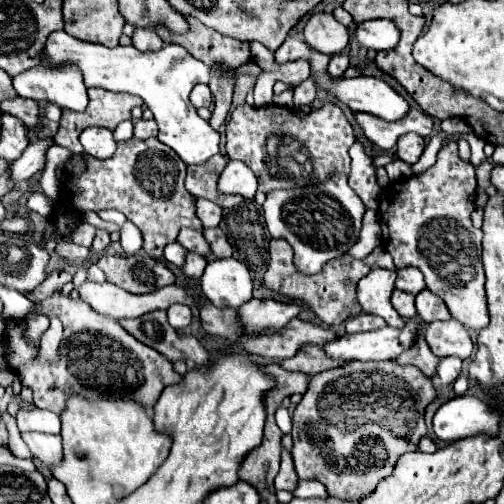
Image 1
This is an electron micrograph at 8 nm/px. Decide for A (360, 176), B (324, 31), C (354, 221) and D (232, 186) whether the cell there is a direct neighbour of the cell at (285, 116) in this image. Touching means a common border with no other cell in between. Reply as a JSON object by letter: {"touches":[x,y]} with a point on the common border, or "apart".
{"A":{"touches":[350,157]},"B":"apart","C":{"touches":[308,184]},"D":{"touches":[249,168]}}

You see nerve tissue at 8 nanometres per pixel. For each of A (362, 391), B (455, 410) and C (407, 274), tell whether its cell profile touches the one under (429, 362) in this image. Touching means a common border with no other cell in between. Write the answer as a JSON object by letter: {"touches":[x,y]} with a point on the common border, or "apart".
{"A":{"touches":[415,366]},"B":"apart","C":"apart"}

